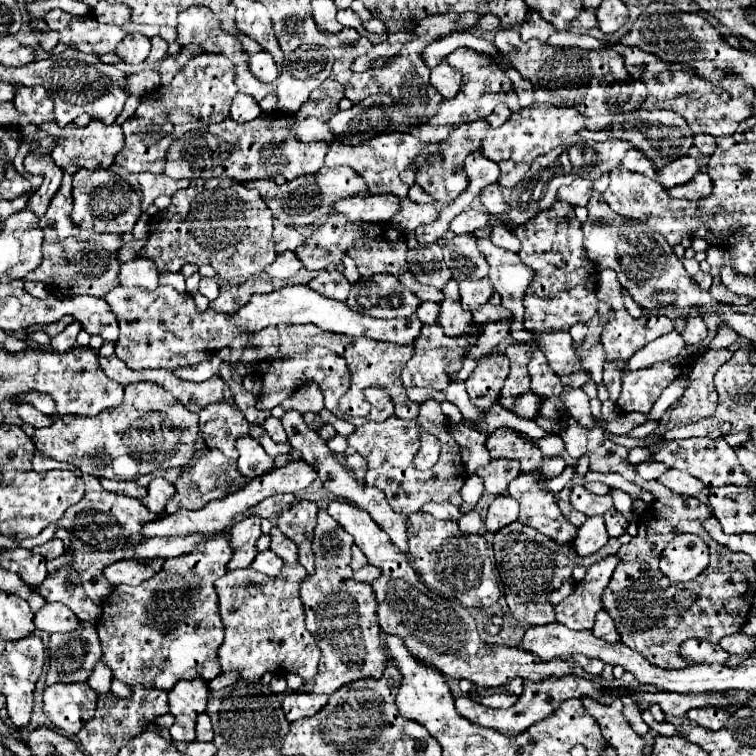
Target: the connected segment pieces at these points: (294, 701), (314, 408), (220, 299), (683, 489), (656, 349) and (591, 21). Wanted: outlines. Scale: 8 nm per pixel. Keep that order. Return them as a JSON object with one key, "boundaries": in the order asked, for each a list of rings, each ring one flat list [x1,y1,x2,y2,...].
{"boundaries":[[[288,693,282,701,286,719,292,723,302,717,312,717,328,703,328,695,310,695,310,693]],[[308,385,308,387,302,387,300,391,296,391,290,399,286,399,282,403,282,409,290,411,298,411,298,413,320,413,324,409,324,403,322,403,322,395,320,395,320,389,316,385]],[[268,275,256,277,256,279,248,279,242,285,222,285,220,287,219,296,212,302,209,307,219,313,230,314,238,311,240,307,244,307,248,303,248,299,256,293,270,293,274,291,272,279]],[[666,471,666,475,662,475,658,479,662,485,666,485,672,493,680,493,680,495,700,495,706,485,700,483,696,477,688,475,688,473,682,473,682,471]],[[678,331,662,335,656,341,644,345,642,349,638,349,636,355,628,361,628,365,626,365,624,371,642,369,642,367,652,365,656,361,666,361,666,359,672,359,672,357,678,357,684,345,686,343,684,343,684,339,682,339,682,335]],[[584,9,578,19,576,19,576,25,578,27,584,27,584,29,590,29,590,27,596,27,596,15,594,15,594,9]]]}

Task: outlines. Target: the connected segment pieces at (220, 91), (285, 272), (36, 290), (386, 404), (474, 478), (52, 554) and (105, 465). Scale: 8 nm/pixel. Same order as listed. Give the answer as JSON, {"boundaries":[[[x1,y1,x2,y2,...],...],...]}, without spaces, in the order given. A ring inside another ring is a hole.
{"boundaries":[[[198,55,188,61,172,79,168,87,158,87,150,95,142,97,136,113,126,119,122,125,126,135,126,145,116,157,116,165,128,169,130,173,150,171,154,175,164,173,166,153,172,145,174,137,170,131,176,131,176,139,180,139,188,131,196,131,210,123,220,123,230,113,230,103,238,87,234,83,234,63,222,55]],[[284,251,276,257,272,265,268,265,268,275,276,279,288,279,296,275,300,269,302,269,302,263,298,261,298,257,292,251]],[[26,281,24,283,24,289,32,295,32,297,38,297,38,299,46,299,50,295,48,287,44,283,34,283,34,281]],[[370,387,370,389,366,389,366,399,372,403,372,411,370,411,370,415,366,419,360,419,362,423,366,423,366,421,381,422,394,415,392,397,382,387,376,387,376,389]],[[470,473,468,479,466,479,466,483,464,483,464,487,460,489,460,495,462,495,460,513,462,513,462,515,470,513,470,511,478,505,482,493,484,493,484,483,480,483,480,477,478,477,478,475]],[[52,539,52,541,48,541,48,543,40,545,40,547,34,547,34,551,42,553,46,559,56,559,56,557,60,557,64,553,64,543,60,539]],[[142,381,124,387,124,401,96,417,64,415,52,427,36,429,32,441,40,453,76,465,82,473,114,481,136,481,140,475,186,467,200,439,198,413,188,411,170,391]]]}

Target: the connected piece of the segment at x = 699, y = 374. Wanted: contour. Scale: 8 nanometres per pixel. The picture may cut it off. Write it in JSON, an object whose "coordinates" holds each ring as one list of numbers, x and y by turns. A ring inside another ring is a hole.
{"coordinates":[[708,349,684,363,682,369,690,373,690,387,684,391,680,403,670,411,668,429,696,423,704,417,712,417,716,411,718,395,714,389,714,373,732,357,728,349]]}

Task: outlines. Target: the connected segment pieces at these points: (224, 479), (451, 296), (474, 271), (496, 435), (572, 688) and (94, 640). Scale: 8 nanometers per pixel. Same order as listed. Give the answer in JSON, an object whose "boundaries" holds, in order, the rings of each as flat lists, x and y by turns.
{"boundaries":[[[206,449,206,453,192,467,186,467,182,471,182,475,172,483,176,487,176,495,168,501,165,513,175,513,184,505,188,505,188,509,200,509,214,499,220,499,220,497,226,497,226,495,238,491,246,483,248,483,248,479,244,479,240,475,240,471,236,469,236,461,228,459,226,455,222,455,216,449]],[[452,279,446,283,442,289,444,301,440,303,440,317,438,323,444,329,444,335,448,337,460,337,460,335,470,335,470,341,466,345,472,347,476,345,476,339,480,335,480,329,470,329,476,321,472,319,472,311,464,311,460,305,460,293,458,293,458,283]],[[452,235,438,239,438,245,448,259,448,267,456,281,462,279,482,279,488,275,488,263,476,247,474,235]],[[498,429,488,437,488,451,492,457,520,459,522,471,532,473,542,463,542,453,530,441,518,437,512,429]],[[562,677,562,679,544,679,544,681,524,681,524,693,520,695,518,703,512,705,510,709,488,709,482,707,480,703,476,703,470,697,458,697,456,699,456,711,482,727,492,727,508,737,512,735,520,735,520,731,526,731,528,727,532,727,534,723,538,723,540,719,546,719,548,715,552,715,552,711,556,711,556,707,560,707,560,703,564,703,566,699,582,699,582,697,590,697,596,699,600,703,612,703,612,699,620,697,622,693,614,693,610,689,610,685,606,681,588,681,582,677]],[[86,623,82,629,76,629,70,633,54,633,50,637,48,647,50,647,50,665,48,665,48,673,46,673,46,685,88,681,96,661,102,659,100,639,98,639,96,627,92,623]]]}

